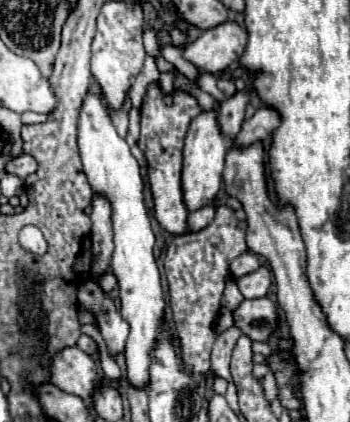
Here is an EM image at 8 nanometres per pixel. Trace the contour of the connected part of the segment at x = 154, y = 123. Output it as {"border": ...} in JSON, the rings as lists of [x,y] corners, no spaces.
{"border":[[[152,83],[146,89],[146,95],[142,99],[140,107],[140,141],[138,147],[144,151],[148,161],[148,181],[154,195],[154,213],[162,229],[174,235],[184,235],[188,231],[188,209],[184,205],[182,197],[182,185],[180,185],[180,171],[182,171],[182,147],[186,129],[190,127],[190,121],[202,113],[202,107],[198,105],[196,97],[192,97],[188,91],[174,89],[172,93],[172,105],[166,105],[166,97],[160,91],[158,83]]]}

